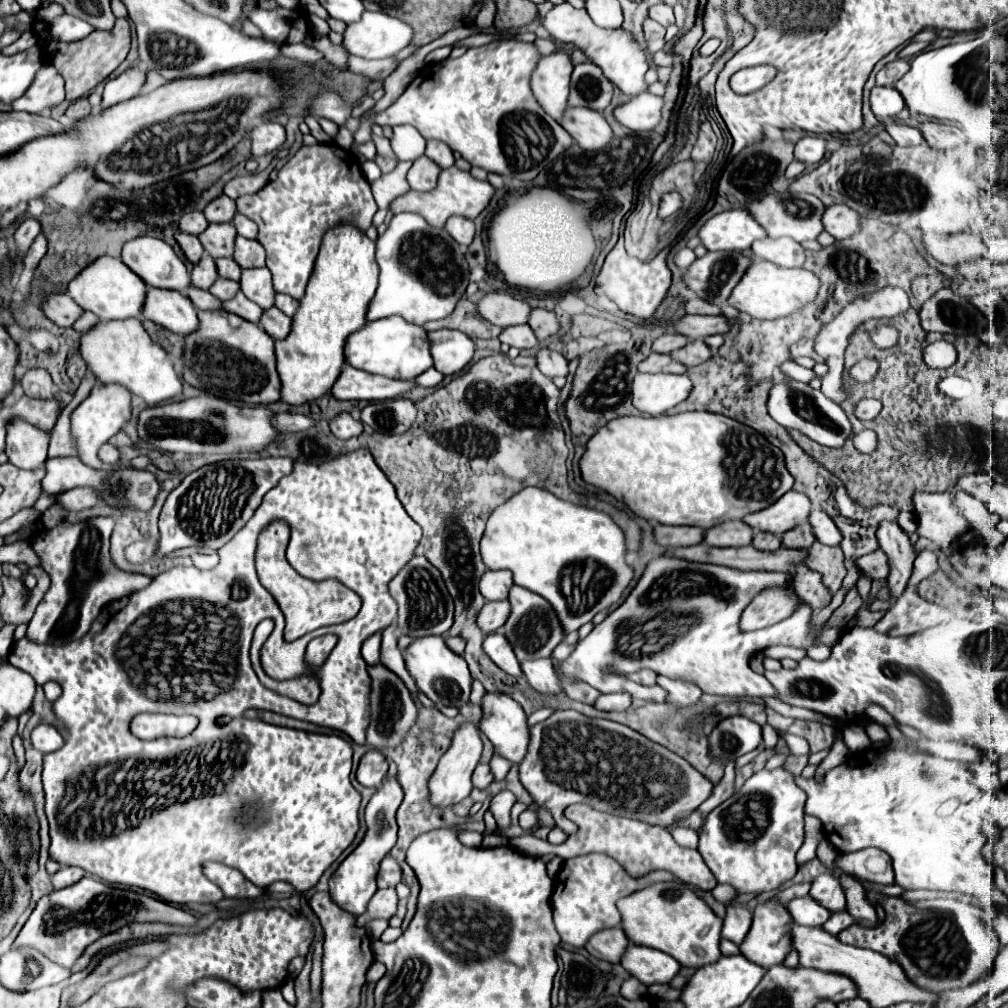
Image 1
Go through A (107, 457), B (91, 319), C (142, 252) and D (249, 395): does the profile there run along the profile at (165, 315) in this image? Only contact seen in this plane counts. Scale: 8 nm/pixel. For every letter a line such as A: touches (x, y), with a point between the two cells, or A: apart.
A: apart
B: apart
C: touches (166, 288)
D: touches (198, 324)

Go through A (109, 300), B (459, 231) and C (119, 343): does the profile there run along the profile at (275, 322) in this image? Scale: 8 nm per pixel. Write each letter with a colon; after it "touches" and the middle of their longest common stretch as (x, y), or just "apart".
A: apart
B: apart
C: apart

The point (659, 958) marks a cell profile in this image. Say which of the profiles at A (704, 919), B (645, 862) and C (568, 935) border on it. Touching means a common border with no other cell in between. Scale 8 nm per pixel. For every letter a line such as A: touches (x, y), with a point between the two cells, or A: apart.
A: touches (657, 949)
B: apart
C: apart

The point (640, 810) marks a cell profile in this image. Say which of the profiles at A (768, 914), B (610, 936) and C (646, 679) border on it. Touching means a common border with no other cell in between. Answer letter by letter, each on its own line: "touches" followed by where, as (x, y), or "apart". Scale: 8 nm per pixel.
A: apart
B: apart
C: apart

